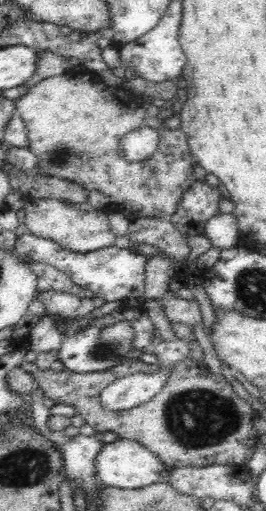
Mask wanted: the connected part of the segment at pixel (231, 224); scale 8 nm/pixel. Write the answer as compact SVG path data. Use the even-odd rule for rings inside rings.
M228 209L213 215L205 223L204 236L209 239L212 248L218 248L220 251L239 247L241 234L236 216L233 216Z

